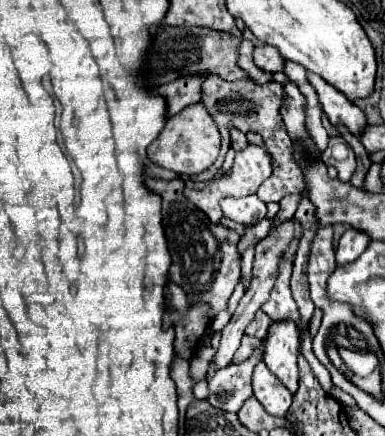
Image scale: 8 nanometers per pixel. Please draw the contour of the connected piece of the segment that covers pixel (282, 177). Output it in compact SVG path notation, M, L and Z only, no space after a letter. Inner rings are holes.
M206 77L206 81L202 83L202 97L200 103L208 109L208 113L212 115L220 135L222 135L222 149L220 149L220 157L216 159L216 163L212 167L208 167L204 173L192 175L192 181L212 181L214 175L218 173L226 151L230 149L230 127L240 129L242 133L254 131L258 135L262 135L264 145L268 155L272 157L272 167L274 173L268 181L264 181L260 185L260 189L256 191L256 195L260 197L260 201L270 203L270 201L280 201L286 195L300 195L304 191L304 181L302 181L302 171L300 167L292 161L292 139L288 137L286 129L284 129L284 121L280 117L280 107L282 107L282 97L284 97L284 89L280 83L266 83L266 85L256 85L250 79L244 81L224 81L220 77Z

